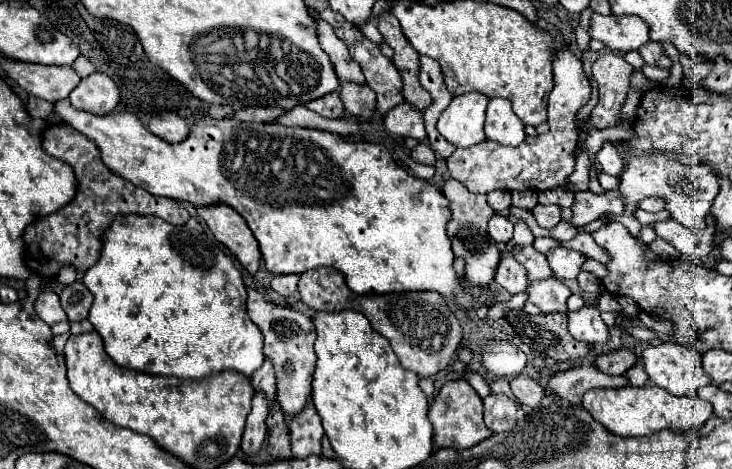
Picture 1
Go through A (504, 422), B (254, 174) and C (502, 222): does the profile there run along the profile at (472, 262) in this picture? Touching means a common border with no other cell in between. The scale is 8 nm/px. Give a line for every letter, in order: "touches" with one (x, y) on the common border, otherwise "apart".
A: apart
B: touches (448, 222)
C: touches (489, 234)

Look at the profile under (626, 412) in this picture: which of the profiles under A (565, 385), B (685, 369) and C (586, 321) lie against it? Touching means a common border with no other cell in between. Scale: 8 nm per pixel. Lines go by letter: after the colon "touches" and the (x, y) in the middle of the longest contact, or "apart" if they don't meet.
A: touches (602, 387)
B: touches (671, 392)
C: apart

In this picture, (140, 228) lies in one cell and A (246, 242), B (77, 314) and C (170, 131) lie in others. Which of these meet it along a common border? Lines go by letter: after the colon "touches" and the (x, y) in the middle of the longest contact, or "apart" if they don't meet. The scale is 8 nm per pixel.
A: touches (217, 240)
B: touches (92, 294)
C: apart

